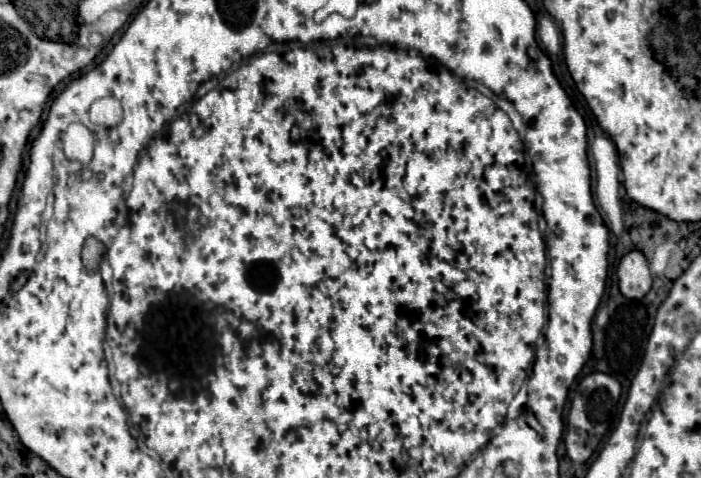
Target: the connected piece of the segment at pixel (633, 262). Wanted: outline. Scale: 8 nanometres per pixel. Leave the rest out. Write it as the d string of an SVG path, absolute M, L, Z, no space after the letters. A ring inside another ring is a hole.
M638 250L628 252L620 260L616 274L618 274L618 282L620 282L620 292L630 300L644 298L652 286L652 274L648 268L648 260Z

